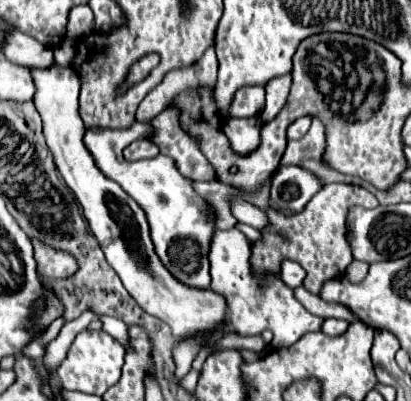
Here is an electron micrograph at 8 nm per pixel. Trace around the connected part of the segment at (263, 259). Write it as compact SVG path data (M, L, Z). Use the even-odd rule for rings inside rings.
M329 184L329 186L323 186L309 201L301 214L297 214L297 216L285 218L277 210L271 208L267 212L271 226L263 232L263 240L253 244L253 248L251 248L253 250L251 266L255 270L279 272L283 258L295 260L307 272L303 286L309 292L319 294L319 288L323 286L323 282L327 282L329 278L341 276L345 272L345 268L353 262L351 248L349 248L349 242L347 242L347 214L353 206L375 208L375 206L379 206L379 202L369 190L365 190L361 186Z

